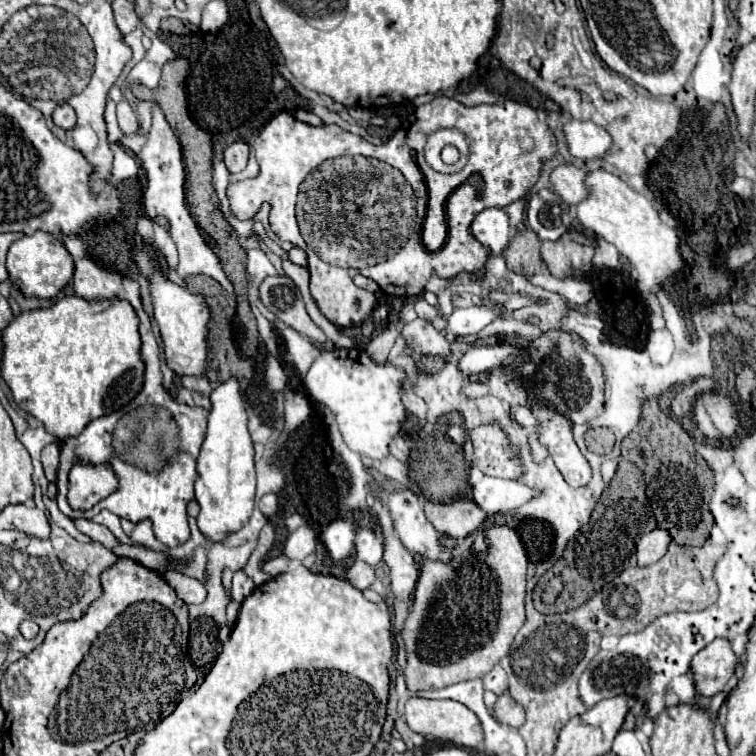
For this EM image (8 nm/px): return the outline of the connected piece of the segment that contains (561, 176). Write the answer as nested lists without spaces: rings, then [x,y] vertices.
[[[559,165],[551,171],[551,191],[555,191],[565,203],[577,205],[583,199],[583,173],[573,165]]]

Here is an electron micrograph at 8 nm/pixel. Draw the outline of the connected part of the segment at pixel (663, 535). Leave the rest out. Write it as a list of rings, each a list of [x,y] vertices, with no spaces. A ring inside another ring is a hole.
[[[655,529],[647,535],[643,535],[639,541],[637,541],[637,549],[635,549],[635,565],[637,567],[647,567],[647,565],[653,565],[657,563],[663,553],[667,553],[667,547],[671,543],[671,535],[663,529]]]

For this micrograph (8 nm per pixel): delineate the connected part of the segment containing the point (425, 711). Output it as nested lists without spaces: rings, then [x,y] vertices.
[[[411,697],[405,703],[403,717],[405,717],[405,723],[411,731],[415,731],[419,735],[425,735],[425,737],[451,741],[453,745],[467,747],[467,749],[479,749],[479,745],[483,743],[483,729],[481,729],[481,723],[479,723],[477,715],[473,711],[469,711],[465,705],[461,705],[457,701],[451,701],[451,699],[435,701],[435,699]]]

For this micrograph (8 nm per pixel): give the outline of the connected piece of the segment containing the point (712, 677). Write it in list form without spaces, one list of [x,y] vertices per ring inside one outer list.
[[[715,639],[703,653],[697,653],[691,661],[691,673],[695,681],[695,691],[699,697],[711,697],[719,693],[731,679],[731,669],[735,669],[739,657],[731,651],[731,643]]]

